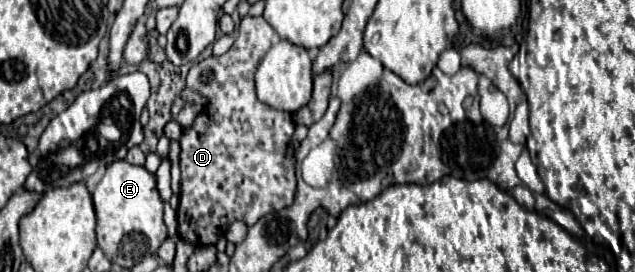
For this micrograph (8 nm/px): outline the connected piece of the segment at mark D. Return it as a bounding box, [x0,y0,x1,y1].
[179,17,297,245]

